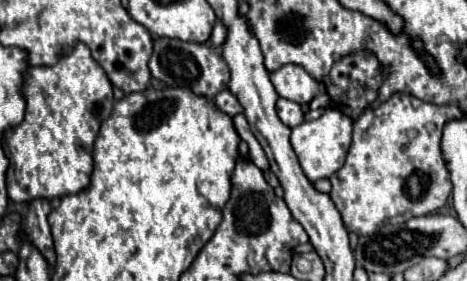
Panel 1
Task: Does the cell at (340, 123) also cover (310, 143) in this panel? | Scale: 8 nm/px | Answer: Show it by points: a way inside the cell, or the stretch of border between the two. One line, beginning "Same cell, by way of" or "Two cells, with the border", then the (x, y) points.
Same cell, by way of (325, 131)

